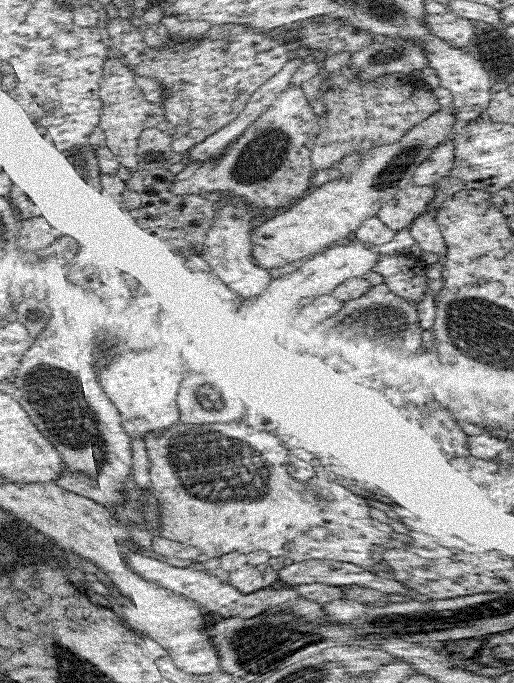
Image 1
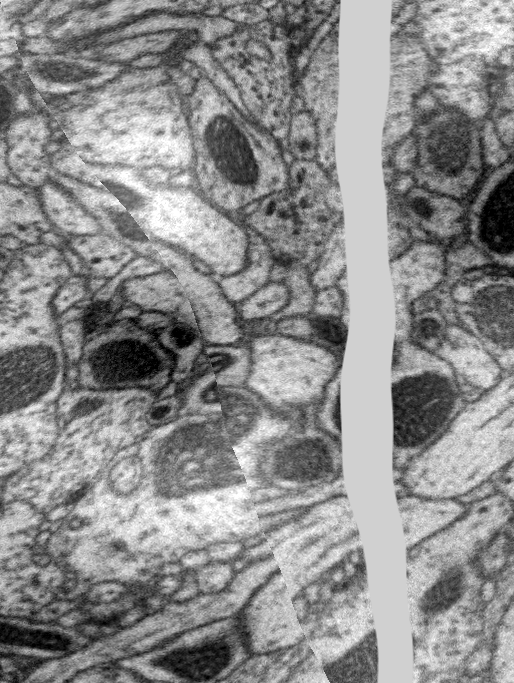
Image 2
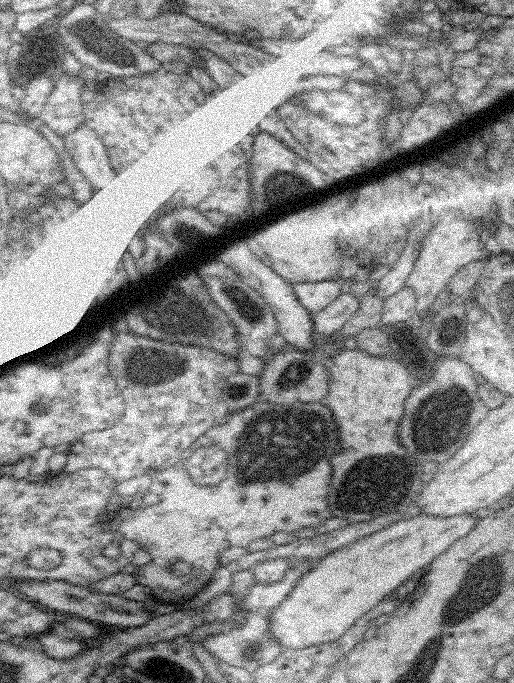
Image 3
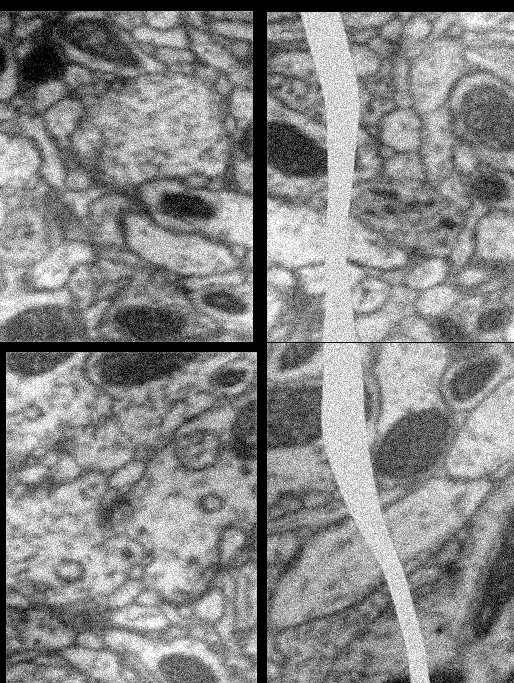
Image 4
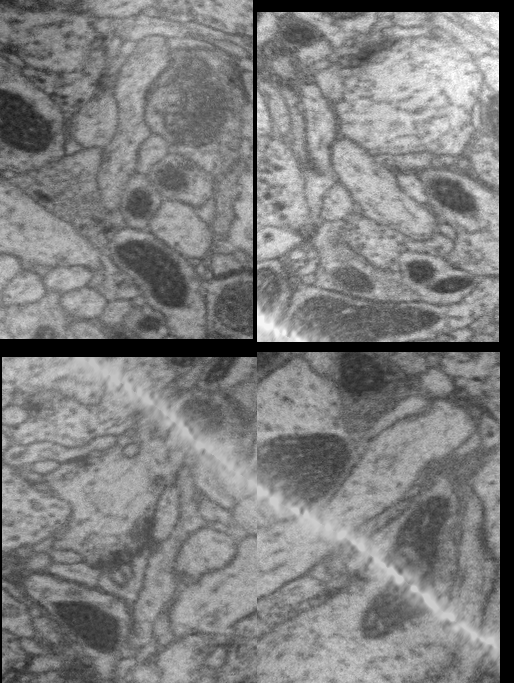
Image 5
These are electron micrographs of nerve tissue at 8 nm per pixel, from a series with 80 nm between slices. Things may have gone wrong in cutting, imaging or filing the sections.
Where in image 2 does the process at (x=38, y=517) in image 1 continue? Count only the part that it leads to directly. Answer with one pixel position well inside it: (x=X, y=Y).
(x=281, y=615)

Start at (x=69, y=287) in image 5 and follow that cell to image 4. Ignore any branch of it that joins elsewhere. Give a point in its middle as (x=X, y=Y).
(x=429, y=275)

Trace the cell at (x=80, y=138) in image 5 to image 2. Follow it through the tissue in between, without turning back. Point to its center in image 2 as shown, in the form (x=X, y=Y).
(x=302, y=137)

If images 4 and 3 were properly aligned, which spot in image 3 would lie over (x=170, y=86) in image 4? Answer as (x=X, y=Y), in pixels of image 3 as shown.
(x=156, y=82)

